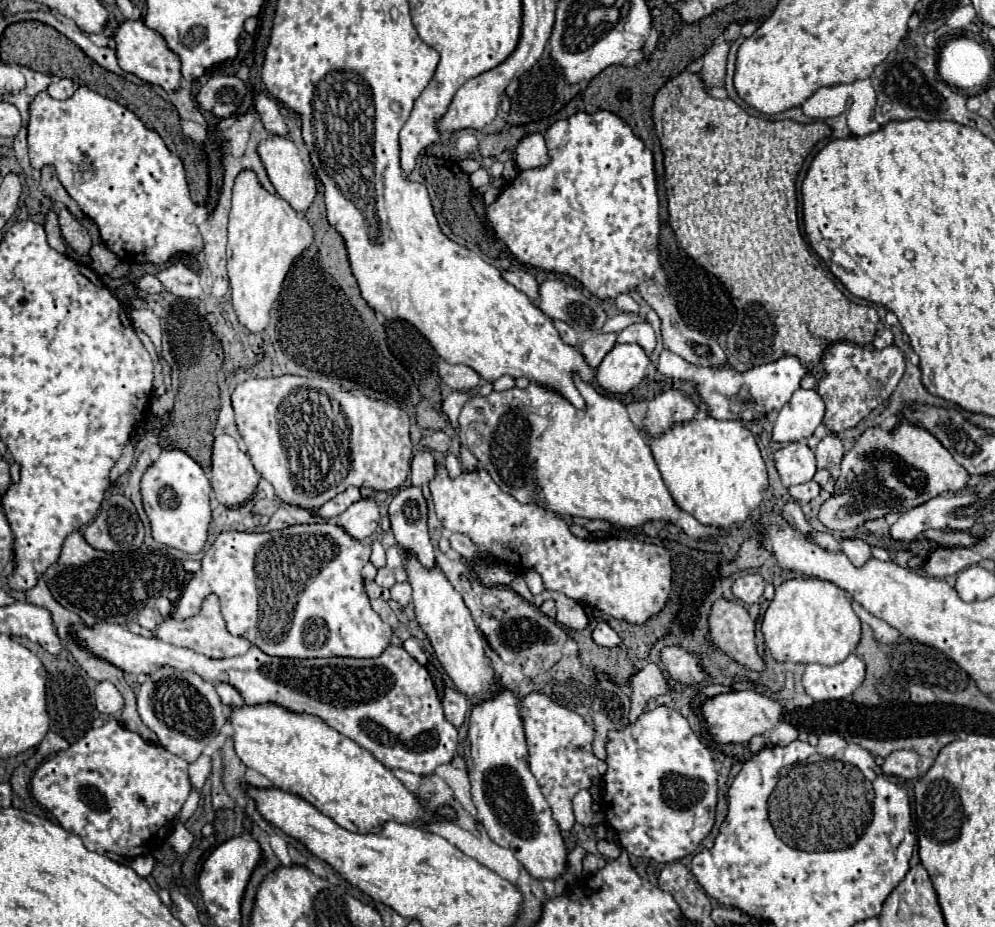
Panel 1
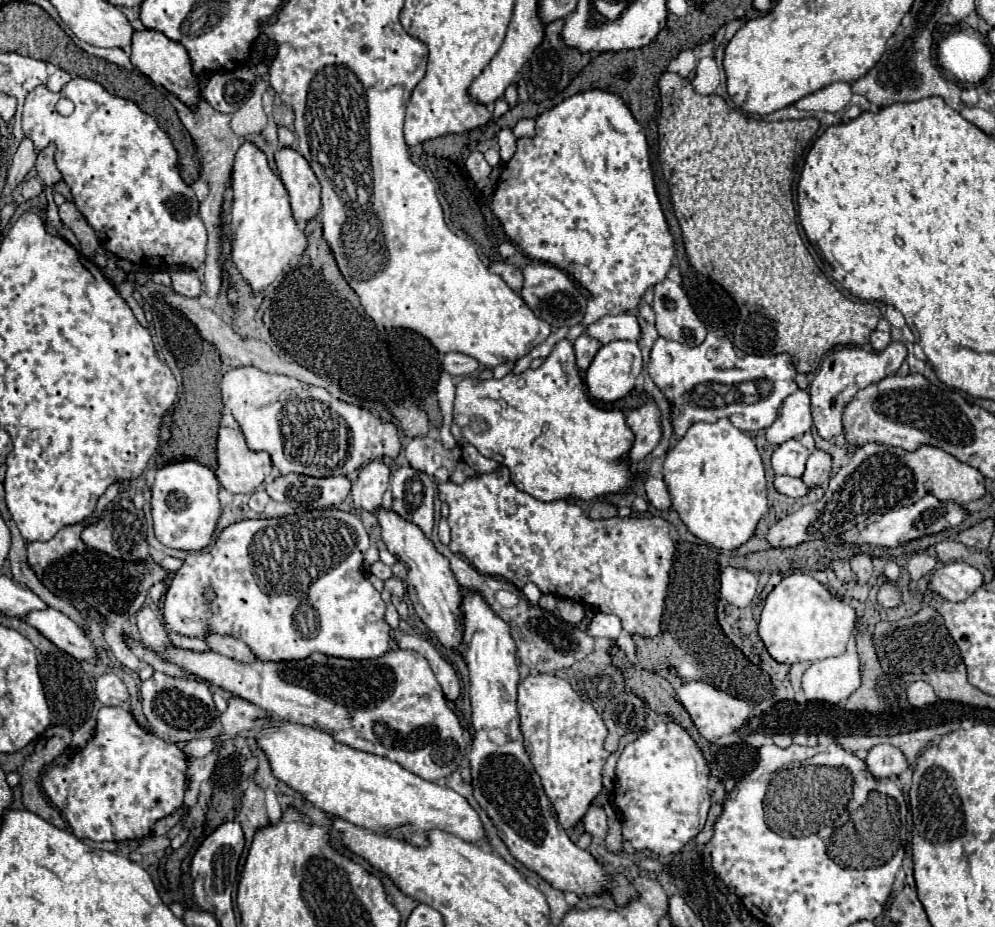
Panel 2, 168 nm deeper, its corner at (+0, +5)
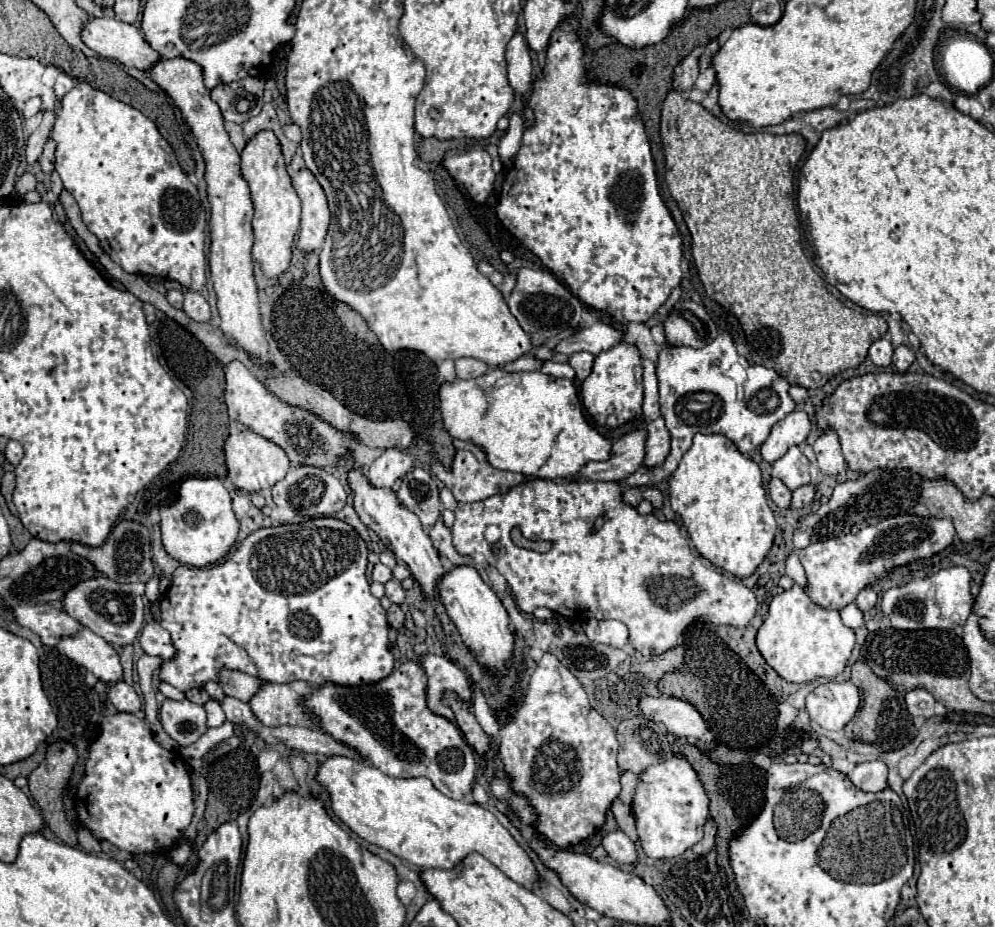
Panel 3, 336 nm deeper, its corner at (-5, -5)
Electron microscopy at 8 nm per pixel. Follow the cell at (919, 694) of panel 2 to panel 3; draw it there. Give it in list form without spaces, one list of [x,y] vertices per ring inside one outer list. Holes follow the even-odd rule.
[[[913,689],[905,695],[905,703],[907,703],[907,709],[913,717],[925,717],[925,719],[931,719],[935,715],[935,699],[929,691],[925,689]]]

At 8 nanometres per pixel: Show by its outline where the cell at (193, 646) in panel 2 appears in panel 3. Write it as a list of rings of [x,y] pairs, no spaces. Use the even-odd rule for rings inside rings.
[[[223,667],[219,671],[219,685],[225,691],[225,695],[233,695],[241,701],[249,701],[251,695],[259,689],[261,679],[257,677],[249,677],[247,673],[241,671],[231,671],[227,667]]]

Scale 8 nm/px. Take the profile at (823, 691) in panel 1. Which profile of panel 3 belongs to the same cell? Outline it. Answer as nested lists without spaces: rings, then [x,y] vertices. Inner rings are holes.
[[[851,679],[827,681],[807,695],[807,713],[813,723],[827,731],[841,731],[857,713],[861,703],[859,689]]]

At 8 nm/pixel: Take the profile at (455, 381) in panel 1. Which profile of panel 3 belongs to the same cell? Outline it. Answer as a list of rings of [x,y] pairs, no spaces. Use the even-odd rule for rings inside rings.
[[[463,357],[463,359],[455,361],[455,371],[457,371],[459,379],[477,379],[477,377],[485,375],[487,369],[489,367],[485,363],[481,363],[479,359],[467,359],[467,357]]]

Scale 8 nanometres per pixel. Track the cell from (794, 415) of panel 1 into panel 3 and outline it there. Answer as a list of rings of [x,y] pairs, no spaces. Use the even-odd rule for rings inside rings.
[[[797,409],[773,425],[769,439],[761,445],[761,457],[773,463],[781,459],[789,447],[805,443],[809,433],[811,433],[811,419],[803,409]]]

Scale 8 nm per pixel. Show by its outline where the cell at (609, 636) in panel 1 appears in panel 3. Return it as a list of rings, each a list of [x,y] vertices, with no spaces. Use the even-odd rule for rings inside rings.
[[[589,619],[583,623],[585,635],[593,643],[609,645],[609,647],[623,647],[627,643],[627,627],[621,621],[597,621]]]

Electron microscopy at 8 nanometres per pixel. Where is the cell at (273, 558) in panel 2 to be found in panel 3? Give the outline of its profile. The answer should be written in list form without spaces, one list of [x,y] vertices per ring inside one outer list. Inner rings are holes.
[[[321,517],[321,519],[309,519],[297,525],[281,525],[281,527],[269,527],[269,529],[257,529],[251,533],[245,541],[239,543],[239,547],[219,565],[213,567],[187,567],[181,565],[173,571],[171,587],[161,597],[161,627],[171,633],[173,645],[177,649],[177,657],[169,663],[161,665],[161,679],[177,687],[179,691],[187,691],[189,687],[203,687],[207,681],[217,681],[217,671],[227,667],[249,673],[253,677],[273,681],[273,683],[291,683],[291,681],[305,681],[311,685],[317,683],[337,683],[337,685],[361,685],[361,683],[375,683],[381,681],[385,675],[393,671],[395,659],[389,651],[389,623],[387,623],[387,611],[381,607],[379,599],[371,595],[369,583],[365,579],[367,569],[367,543],[359,537],[359,533],[345,521],[333,519],[333,517]]]

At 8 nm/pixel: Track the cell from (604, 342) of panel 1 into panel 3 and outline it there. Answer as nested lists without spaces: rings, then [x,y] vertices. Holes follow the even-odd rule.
[[[587,351],[573,353],[573,355],[571,355],[569,365],[575,369],[579,381],[583,381],[583,379],[589,377],[589,373],[591,373],[591,369],[593,369],[593,361],[595,361],[595,355],[591,355],[591,353],[587,353]]]

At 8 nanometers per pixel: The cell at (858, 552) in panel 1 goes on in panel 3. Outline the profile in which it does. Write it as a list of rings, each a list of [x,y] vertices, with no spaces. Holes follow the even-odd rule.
[[[867,585],[865,589],[859,591],[857,599],[855,599],[855,605],[865,613],[865,611],[871,611],[875,605],[877,605],[877,589],[873,585]]]

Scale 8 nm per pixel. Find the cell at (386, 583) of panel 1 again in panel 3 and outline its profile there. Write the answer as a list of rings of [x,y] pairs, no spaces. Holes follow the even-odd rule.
[[[377,563],[375,569],[373,569],[373,581],[377,581],[377,583],[387,583],[387,581],[391,581],[391,579],[393,579],[391,569],[385,567],[385,565],[381,565],[381,563]]]

